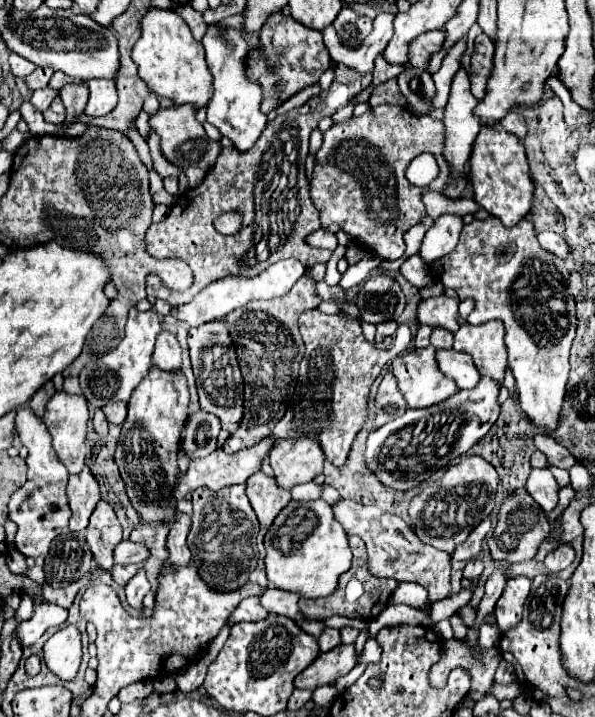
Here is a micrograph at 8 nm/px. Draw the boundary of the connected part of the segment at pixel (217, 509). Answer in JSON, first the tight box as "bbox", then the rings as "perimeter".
{"bbox":[188,483,260,591],"perimeter":[[[246,483],[224,487],[220,491],[200,487],[192,495],[192,505],[194,513],[188,533],[188,547],[192,551],[192,559],[198,567],[200,577],[220,591],[238,589],[248,581],[248,575],[254,571],[258,561],[256,537],[260,523],[248,501]]]}

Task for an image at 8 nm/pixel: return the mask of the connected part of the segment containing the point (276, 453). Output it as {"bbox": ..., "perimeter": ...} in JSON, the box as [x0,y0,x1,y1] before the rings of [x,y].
{"bbox":[270,437,324,489],"perimeter":[[[298,437],[296,441],[276,441],[270,453],[270,465],[278,487],[292,489],[294,485],[308,483],[322,473],[324,455],[316,437]]]}

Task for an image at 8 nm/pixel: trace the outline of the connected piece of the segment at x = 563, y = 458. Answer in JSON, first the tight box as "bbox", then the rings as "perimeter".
{"bbox":[534,433,576,469],"perimeter":[[[538,433],[534,437],[534,443],[538,447],[538,451],[542,451],[548,459],[548,465],[554,465],[554,467],[560,467],[560,469],[570,469],[576,459],[568,453],[568,449],[560,447],[560,443],[556,443],[552,437],[544,435],[544,433]]]}

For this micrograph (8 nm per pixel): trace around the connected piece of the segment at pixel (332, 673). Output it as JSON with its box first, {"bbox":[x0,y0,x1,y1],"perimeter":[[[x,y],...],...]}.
{"bbox":[296,645,356,689],"perimeter":[[[336,645],[334,649],[320,653],[312,665],[308,665],[300,677],[296,677],[298,689],[316,689],[322,685],[336,683],[338,677],[346,675],[356,665],[354,645]]]}

